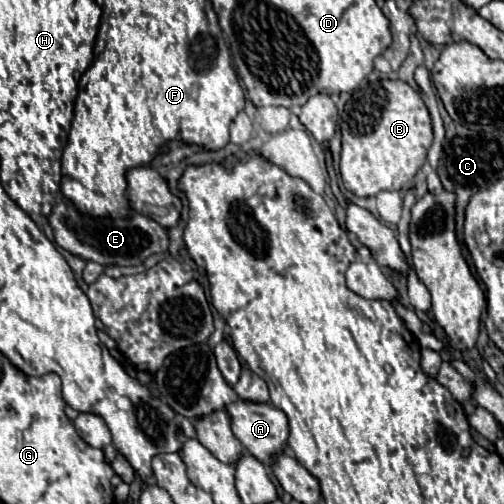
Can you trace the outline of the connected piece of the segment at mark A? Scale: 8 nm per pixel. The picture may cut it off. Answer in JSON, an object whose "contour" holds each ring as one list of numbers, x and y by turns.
{"contour":[[238,399,236,403,230,403,226,407,226,413,230,415,232,433,244,445,244,449,254,457,258,457,258,461,262,461,264,465,270,465,274,455,284,451,286,437,288,437,288,419,272,403,252,403,252,401]]}

